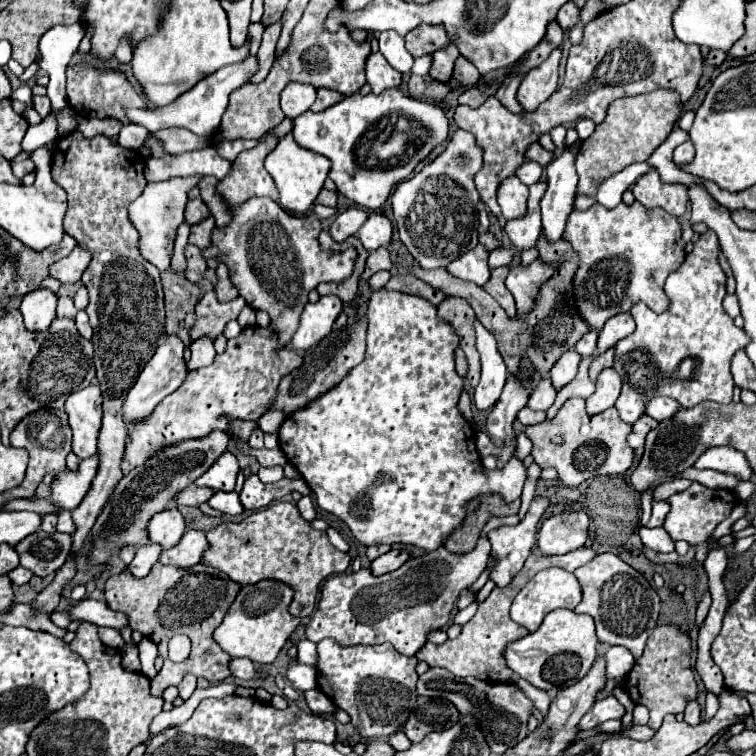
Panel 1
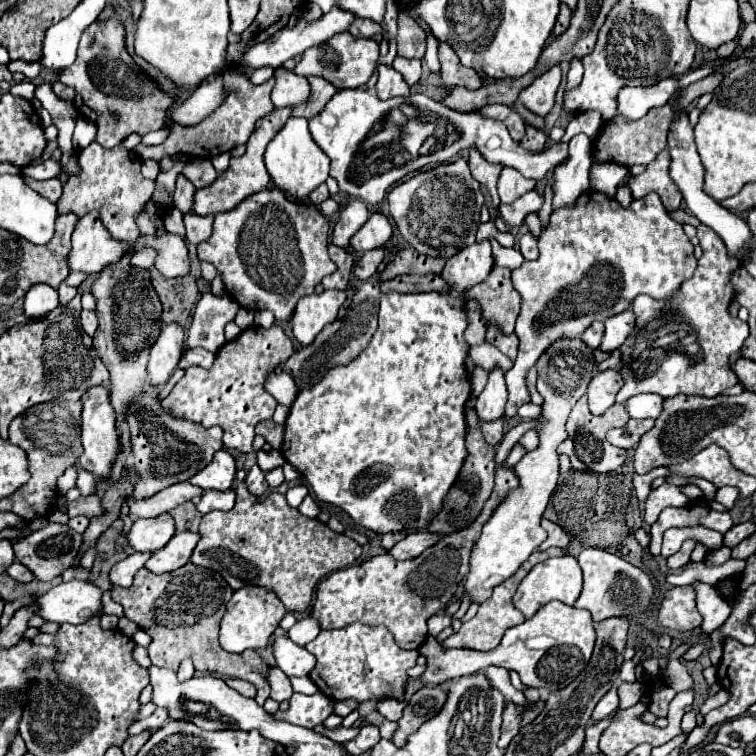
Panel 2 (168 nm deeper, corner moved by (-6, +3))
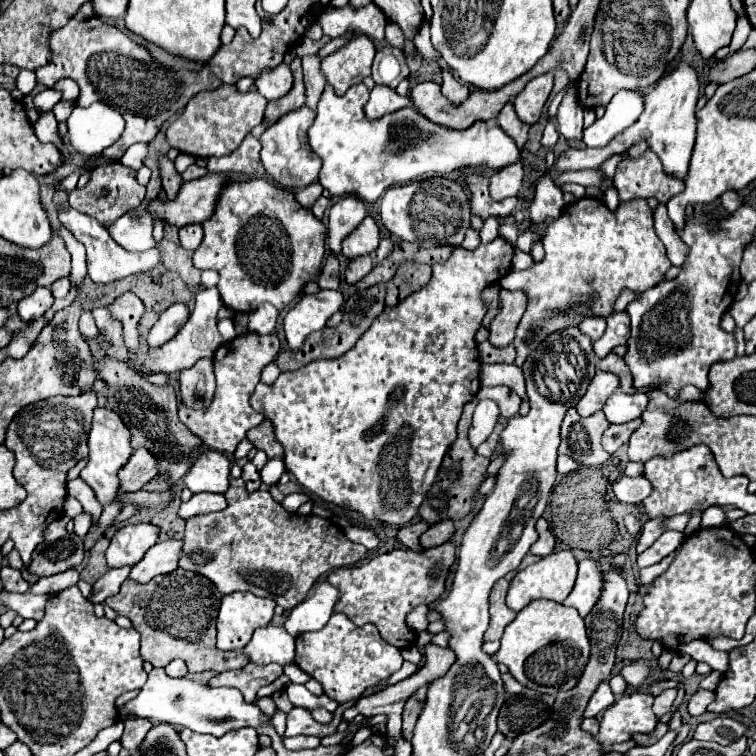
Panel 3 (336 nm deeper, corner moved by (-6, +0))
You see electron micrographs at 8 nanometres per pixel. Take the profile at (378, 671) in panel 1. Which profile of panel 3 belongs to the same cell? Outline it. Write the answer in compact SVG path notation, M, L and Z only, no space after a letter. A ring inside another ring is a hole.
M333 614L317 632L303 632L295 638L295 664L319 680L325 694L339 704L359 698L367 688L385 680L403 664L399 648L387 644L373 624L355 626L345 614Z

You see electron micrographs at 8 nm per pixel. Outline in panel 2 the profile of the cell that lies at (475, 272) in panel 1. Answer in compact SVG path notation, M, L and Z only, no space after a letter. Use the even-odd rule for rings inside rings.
M481 241L481 243L473 243L469 249L461 249L461 253L457 253L457 257L451 257L447 261L447 265L441 271L441 277L453 287L451 293L397 293L397 291L389 291L381 295L381 307L379 307L379 329L375 331L369 347L351 363L341 365L337 369L331 369L321 383L313 385L311 389L303 389L299 391L295 403L291 405L289 417L285 421L285 441L281 447L283 457L305 477L305 481L309 483L309 487L313 489L315 497L319 501L331 503L341 507L357 525L375 531L375 533L401 533L401 531L423 531L427 529L427 525L437 517L437 513L443 509L443 501L449 493L449 489L455 485L455 481L459 479L461 467L467 459L467 447L465 447L465 401L471 395L471 383L465 371L465 357L469 351L469 345L463 339L463 331L467 327L467 317L463 313L463 299L461 293L481 281L487 279L487 275L493 269L493 255L491 255L491 243L489 241Z

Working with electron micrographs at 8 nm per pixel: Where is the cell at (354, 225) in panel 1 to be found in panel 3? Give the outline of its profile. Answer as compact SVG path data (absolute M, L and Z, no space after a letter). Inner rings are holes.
M345 196L337 200L329 210L329 222L327 222L327 244L333 254L341 252L341 240L361 224L361 220L367 216L367 208L363 200L355 196Z

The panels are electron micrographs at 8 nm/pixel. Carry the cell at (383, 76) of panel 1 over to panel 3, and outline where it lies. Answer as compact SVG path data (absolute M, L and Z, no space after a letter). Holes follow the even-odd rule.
M375 86L371 90L371 98L369 102L365 104L365 116L369 120L379 120L383 118L385 114L391 114L391 112L397 112L405 106L409 106L411 100L405 96L397 96L395 90L387 88L387 86Z

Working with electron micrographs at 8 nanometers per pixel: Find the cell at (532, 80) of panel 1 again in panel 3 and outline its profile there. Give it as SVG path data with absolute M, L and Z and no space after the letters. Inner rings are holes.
M547 72L547 74L533 78L525 86L525 90L513 100L517 116L527 124L537 122L547 98L549 98L551 88L553 88L553 72Z

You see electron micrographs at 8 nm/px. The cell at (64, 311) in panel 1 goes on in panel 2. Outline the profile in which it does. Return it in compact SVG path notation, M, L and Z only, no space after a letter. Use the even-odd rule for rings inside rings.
M61 283L61 285L57 287L57 293L59 293L59 305L65 307L65 305L77 295L77 287L69 287L69 285Z

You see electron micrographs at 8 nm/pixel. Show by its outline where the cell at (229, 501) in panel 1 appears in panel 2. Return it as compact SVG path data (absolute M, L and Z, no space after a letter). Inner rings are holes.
M229 489L229 491L205 491L197 509L199 513L209 513L209 511L231 511L235 505L235 491Z

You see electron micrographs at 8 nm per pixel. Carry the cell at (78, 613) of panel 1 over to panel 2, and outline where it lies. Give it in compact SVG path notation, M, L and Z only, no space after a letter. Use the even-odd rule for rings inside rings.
M69 581L53 587L39 597L39 615L55 623L83 623L91 617L103 615L103 591L89 581Z

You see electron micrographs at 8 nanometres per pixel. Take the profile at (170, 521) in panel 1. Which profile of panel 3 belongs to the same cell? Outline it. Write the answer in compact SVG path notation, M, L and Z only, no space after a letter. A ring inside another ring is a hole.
M143 522L123 526L115 532L105 552L107 566L109 568L135 566L153 544L157 544L157 528L153 528L153 524Z

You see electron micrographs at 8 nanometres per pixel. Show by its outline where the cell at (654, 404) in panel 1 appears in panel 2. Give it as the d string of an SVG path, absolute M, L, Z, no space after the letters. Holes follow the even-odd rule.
M637 395L637 397L631 397L625 403L625 407L633 419L645 419L645 417L657 419L663 411L663 401L665 399L657 395Z

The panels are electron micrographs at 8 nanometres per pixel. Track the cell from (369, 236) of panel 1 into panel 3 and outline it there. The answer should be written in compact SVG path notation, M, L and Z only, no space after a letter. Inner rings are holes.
M367 216L343 242L343 256L345 258L357 258L357 256L367 256L373 254L379 246L379 228L371 216Z

